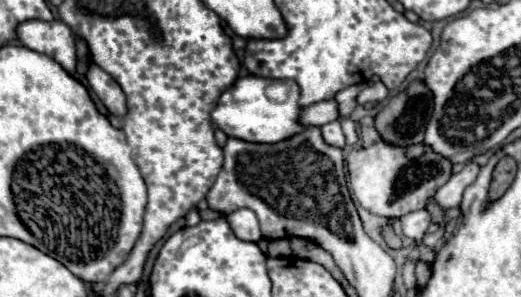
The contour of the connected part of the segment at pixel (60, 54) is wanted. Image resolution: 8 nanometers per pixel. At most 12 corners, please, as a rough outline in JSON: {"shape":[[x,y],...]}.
{"shape":[[28,20],[20,42],[76,69],[74,34],[60,20]]}

